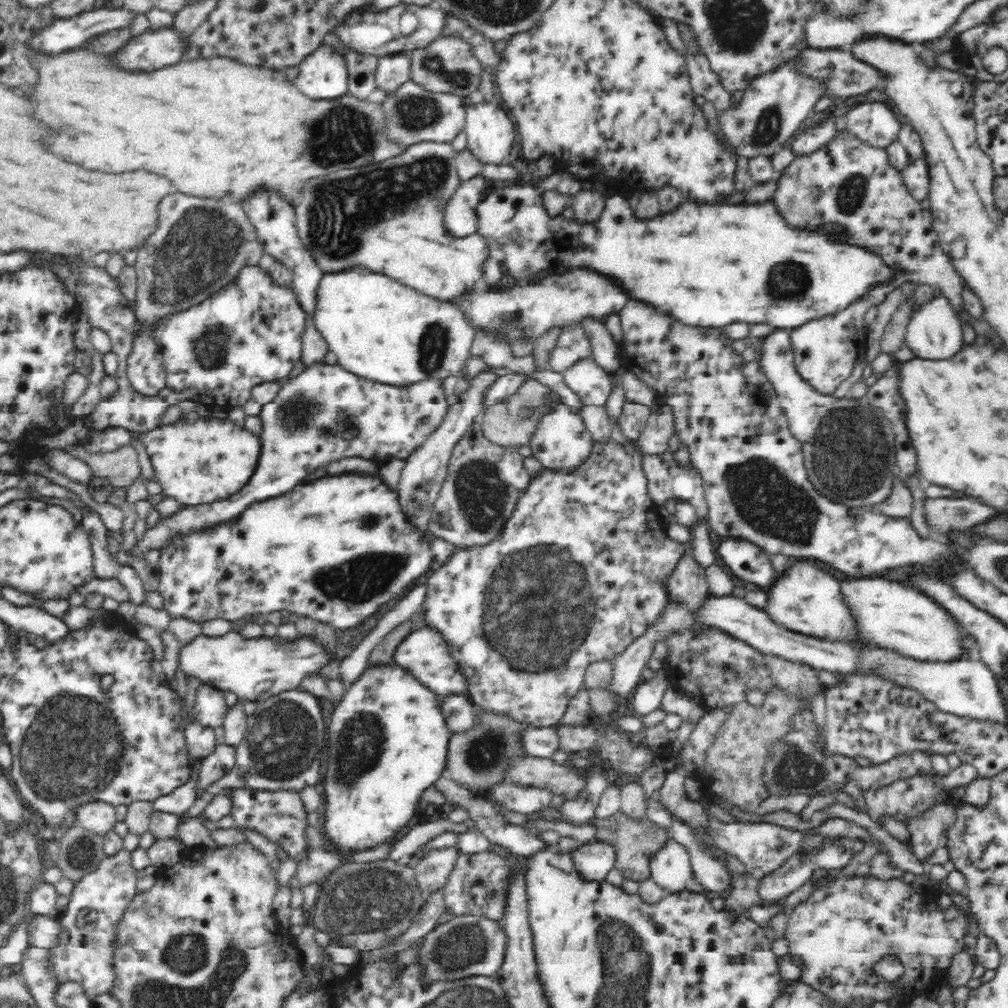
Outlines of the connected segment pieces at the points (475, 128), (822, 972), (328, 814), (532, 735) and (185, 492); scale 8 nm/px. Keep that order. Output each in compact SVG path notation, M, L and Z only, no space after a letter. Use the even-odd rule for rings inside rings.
M498 99L467 104L463 131L468 137L467 146L482 164L499 165L518 135L510 112Z
M840 875L831 885L817 888L806 902L790 909L787 915L784 937L789 942L789 957L803 970L801 980L816 990L831 994L835 1000L843 1000L858 1007L859 1002L855 1002L854 998L874 1002L875 999L888 1000L898 993L903 1001L909 1001L918 994L927 994L932 984L944 983L952 957L965 944L963 938L968 926L967 916L954 906L941 911L928 896L920 898L920 894L900 878L882 881L873 876L847 878ZM886 952L897 952L906 967L904 976L894 983L881 980L876 974L864 973L878 956Z
M395 662L369 663L354 682L346 684L328 728L324 834L330 840L330 849L346 855L354 850L371 849L392 839L410 821L422 791L443 776L447 746L453 733L442 714L442 704L441 695Z
M557 726L533 727L523 734L523 745L529 756L551 759L561 748Z
M182 418L140 433L140 438L150 457L153 478L162 486L162 493L185 506L210 504L238 492L252 476L260 448L258 436L227 418Z

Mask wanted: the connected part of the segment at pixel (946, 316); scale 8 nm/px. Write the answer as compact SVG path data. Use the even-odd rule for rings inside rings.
M944 296L933 297L917 310L913 310L907 324L905 344L915 356L922 358L950 358L954 352L962 348L963 341L961 322L953 309L950 300Z

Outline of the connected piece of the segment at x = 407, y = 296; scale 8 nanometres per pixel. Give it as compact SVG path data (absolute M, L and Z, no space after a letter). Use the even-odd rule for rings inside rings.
M350 268L350 270L324 273L314 293L316 293L316 300L314 310L312 310L309 318L312 327L324 339L327 350L330 350L336 356L337 364L342 368L346 368L346 372L362 376L362 378L368 378L368 380L374 380L374 382L380 382L380 384L390 385L410 385L411 383L430 378L443 380L452 375L461 376L461 369L470 357L468 350L470 350L475 336L470 325L466 323L466 319L462 318L462 313L454 305L450 305L449 301L439 301L431 296L422 296L419 292L414 292L414 290L402 286L394 279L374 274L370 270L366 272L364 268Z

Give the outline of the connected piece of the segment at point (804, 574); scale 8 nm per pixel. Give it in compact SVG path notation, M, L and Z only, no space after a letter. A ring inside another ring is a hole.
M796 562L792 564L776 584L768 590L768 602L762 609L767 619L784 631L794 632L799 635L814 639L846 640L852 643L862 643L854 631L849 612L843 606L838 580L808 564Z

